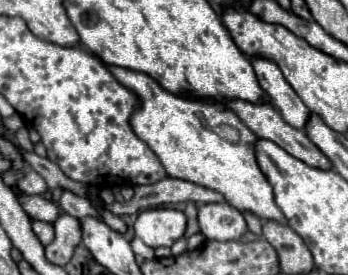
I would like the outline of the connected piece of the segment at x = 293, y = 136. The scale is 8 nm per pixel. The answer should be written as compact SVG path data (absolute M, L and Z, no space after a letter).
M242 99L226 101L226 105L248 125L248 129L254 131L256 137L274 141L276 145L286 149L290 155L298 157L300 161L312 167L330 169L330 161L326 159L326 155L308 139L304 131L288 125L274 105L248 103Z

